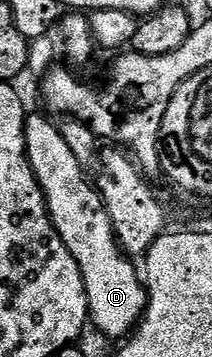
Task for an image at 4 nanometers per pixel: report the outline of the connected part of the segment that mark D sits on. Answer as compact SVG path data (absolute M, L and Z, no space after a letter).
M30 115L26 119L25 155L45 196L51 222L83 274L92 327L94 324L103 335L120 341L141 323L147 303L147 288L142 277L141 280L137 277L137 268L133 265L136 263L117 243L100 191L85 181L86 169L81 167L79 158L71 154L71 146L67 146L60 127L56 123L53 125L48 115L45 116Z

